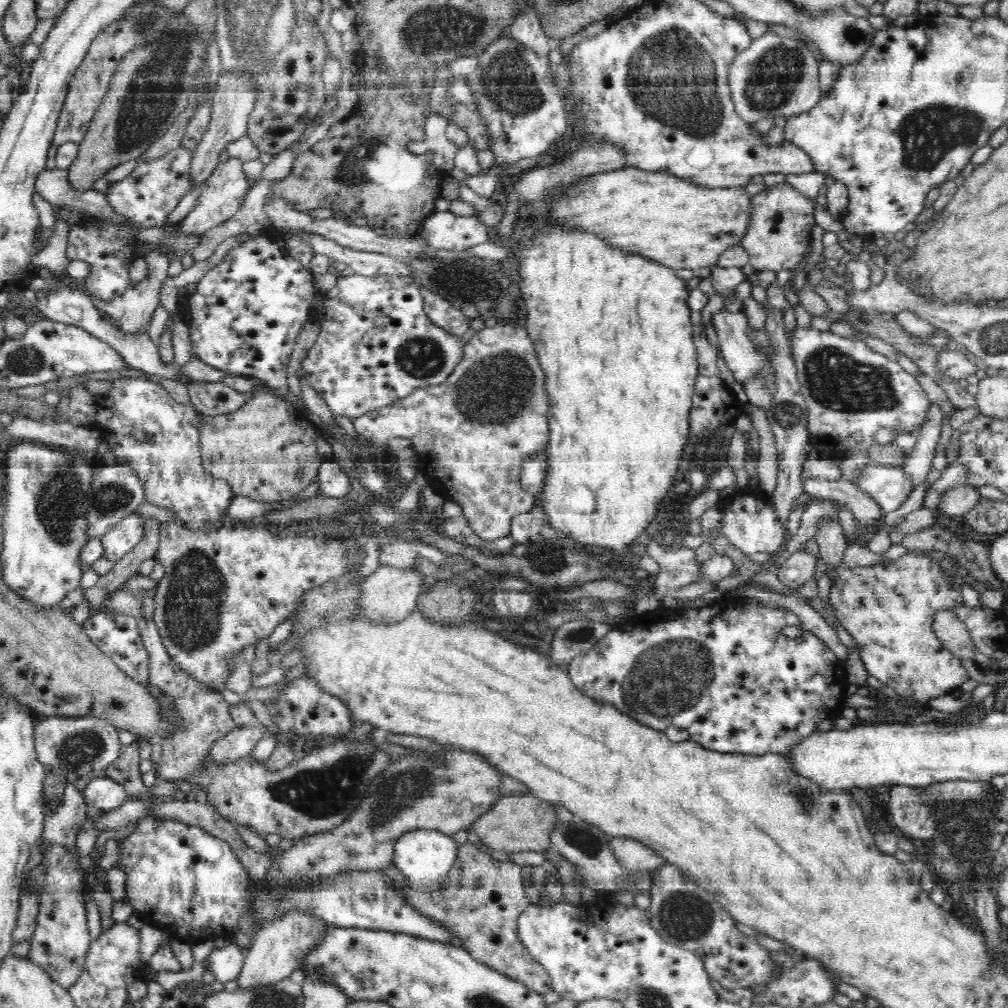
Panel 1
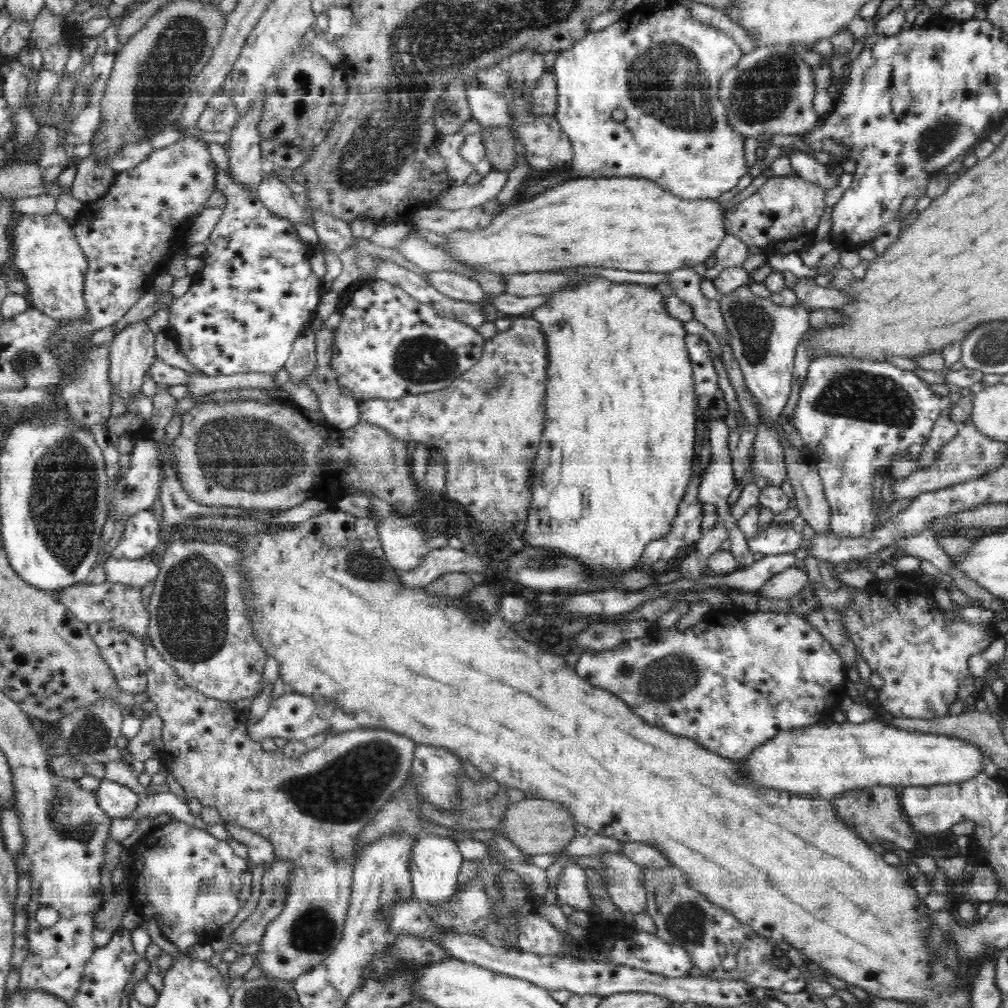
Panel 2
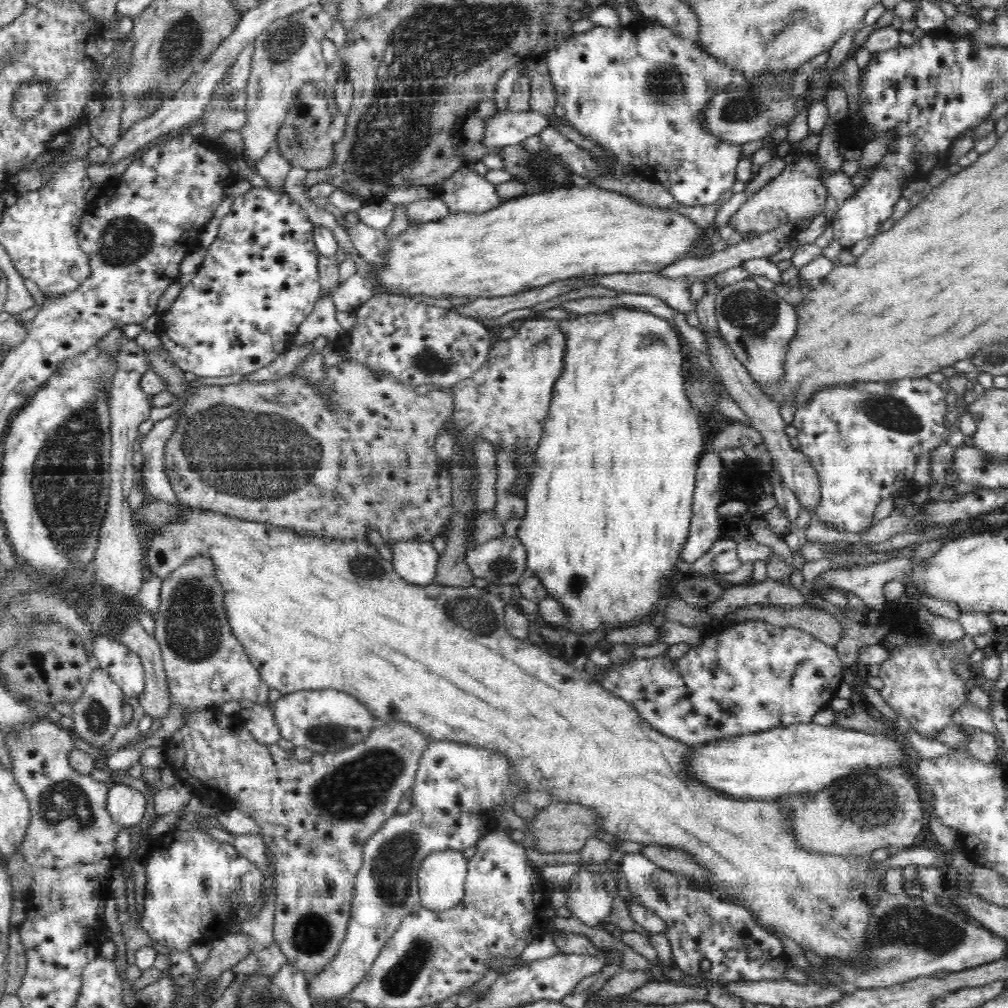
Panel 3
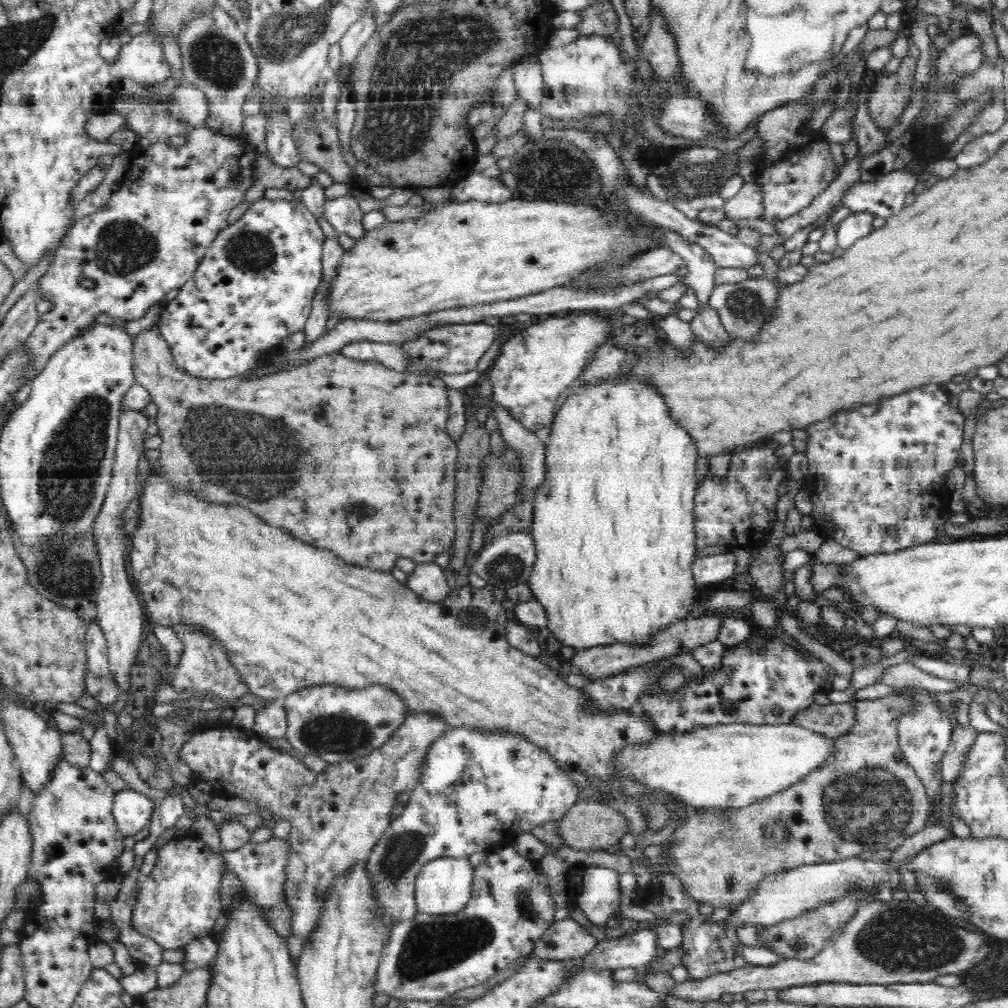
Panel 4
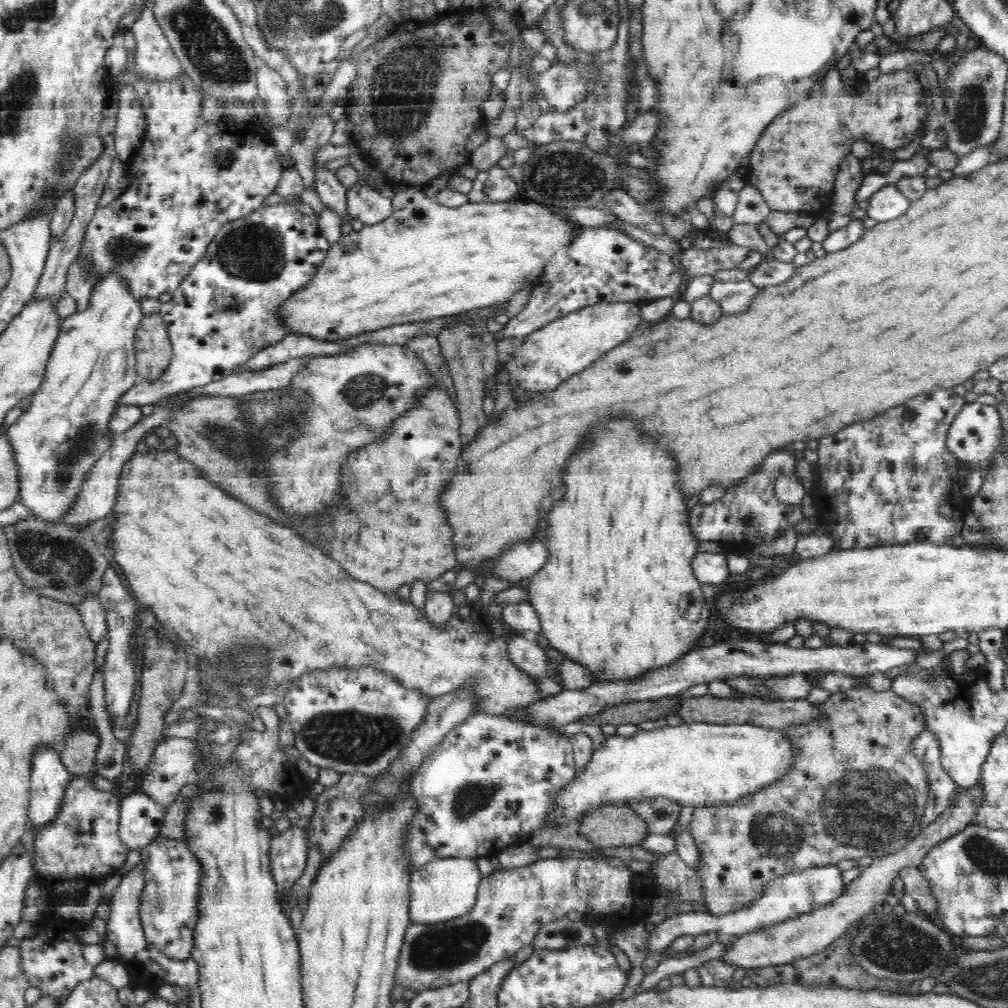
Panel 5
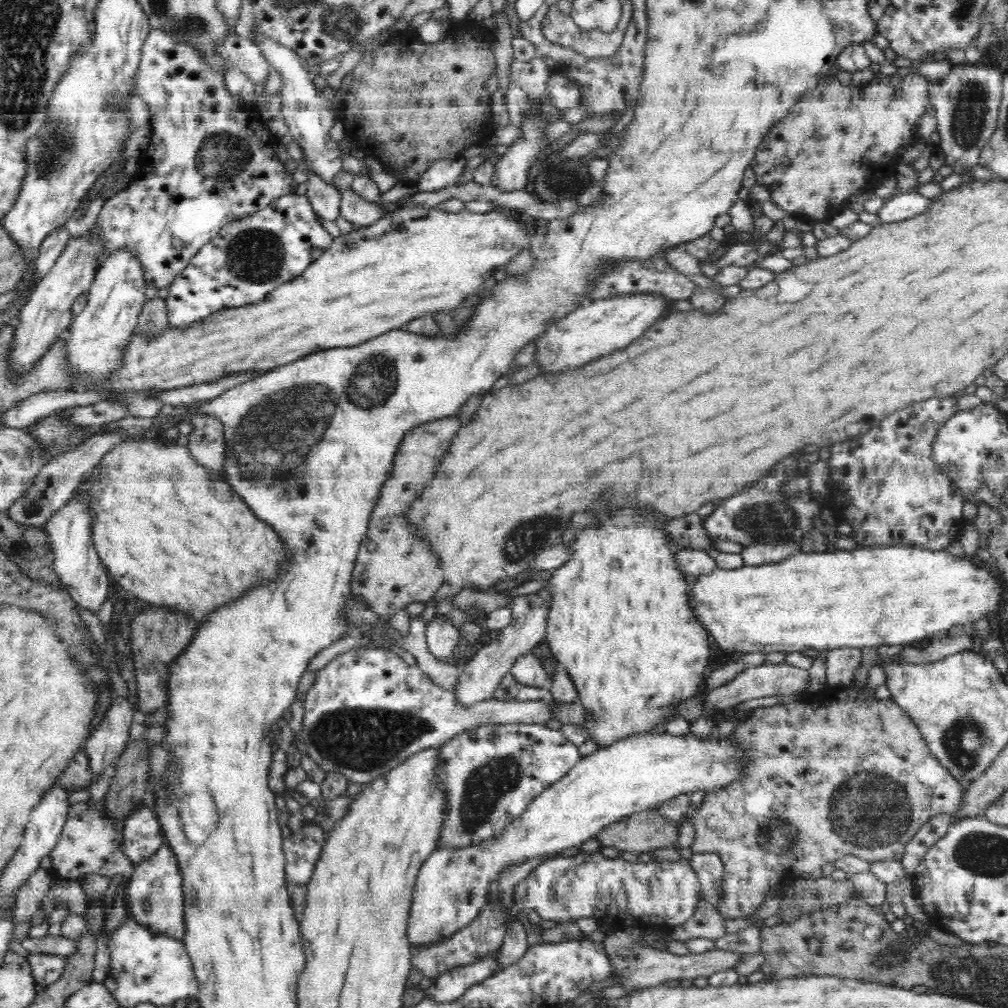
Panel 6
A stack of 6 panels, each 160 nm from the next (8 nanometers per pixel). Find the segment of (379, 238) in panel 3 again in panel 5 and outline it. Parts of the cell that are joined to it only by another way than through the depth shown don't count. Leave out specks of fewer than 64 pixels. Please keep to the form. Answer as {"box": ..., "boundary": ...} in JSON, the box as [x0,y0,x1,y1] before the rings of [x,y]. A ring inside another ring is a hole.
{"box":[314,160,354,222],"boundary":[[[314,160],[314,169],[316,169],[316,183],[317,190],[323,206],[333,210],[344,222],[351,222],[354,218],[348,215],[346,211],[346,196],[348,187],[338,180],[334,171],[329,171],[322,165],[316,164]]]}

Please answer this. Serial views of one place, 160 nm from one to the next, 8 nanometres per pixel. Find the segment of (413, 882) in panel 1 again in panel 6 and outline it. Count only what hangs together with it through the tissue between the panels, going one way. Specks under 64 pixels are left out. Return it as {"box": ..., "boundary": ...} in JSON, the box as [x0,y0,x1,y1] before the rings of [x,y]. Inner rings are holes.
{"box":[407,732,744,950],"boundary":[[[690,732],[684,736],[670,733],[639,734],[639,737],[628,737],[613,742],[606,749],[598,747],[592,754],[581,759],[562,777],[543,790],[520,814],[505,826],[500,835],[493,835],[490,840],[473,843],[472,846],[460,848],[440,848],[430,854],[420,867],[413,888],[412,906],[407,923],[407,938],[414,950],[432,946],[434,942],[448,940],[458,930],[464,929],[472,920],[480,916],[480,912],[488,904],[490,882],[498,880],[499,874],[512,863],[521,863],[529,858],[543,857],[546,854],[562,852],[595,838],[602,829],[630,817],[632,813],[640,813],[646,809],[656,809],[661,802],[666,802],[680,794],[693,792],[710,793],[718,787],[728,786],[740,778],[740,770],[744,770],[744,753],[736,749],[732,735],[720,739],[717,732],[705,739],[696,737]]]}

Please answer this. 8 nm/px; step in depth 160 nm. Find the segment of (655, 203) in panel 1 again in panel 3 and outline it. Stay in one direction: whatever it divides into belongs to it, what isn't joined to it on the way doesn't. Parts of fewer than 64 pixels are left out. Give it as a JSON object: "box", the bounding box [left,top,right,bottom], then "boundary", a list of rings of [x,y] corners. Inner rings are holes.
{"box":[373,184,705,299],"boundary":[[[572,184],[571,187],[560,187],[555,188],[552,190],[542,191],[539,193],[534,193],[532,196],[525,195],[523,197],[514,197],[514,200],[508,199],[503,200],[498,206],[493,207],[492,210],[488,210],[482,212],[482,214],[478,214],[477,212],[465,211],[465,212],[456,212],[456,214],[448,214],[445,218],[440,219],[438,221],[430,221],[424,223],[418,223],[418,225],[409,227],[409,230],[406,230],[401,236],[398,236],[396,240],[390,240],[388,242],[388,246],[386,246],[386,250],[384,250],[384,256],[382,256],[382,265],[384,265],[384,270],[382,272],[378,272],[376,270],[376,274],[382,278],[382,282],[386,284],[386,286],[378,286],[378,288],[373,288],[374,296],[379,296],[379,294],[375,294],[375,290],[378,292],[394,292],[394,294],[426,294],[426,296],[432,296],[432,298],[446,298],[446,296],[470,296],[470,299],[475,298],[496,298],[496,297],[503,297],[508,295],[513,295],[519,293],[520,291],[525,291],[528,289],[539,289],[541,286],[551,285],[557,281],[564,281],[565,279],[573,278],[576,276],[583,276],[583,275],[603,275],[603,274],[612,274],[612,273],[641,273],[641,272],[649,272],[649,273],[658,273],[662,268],[666,268],[666,266],[670,266],[672,262],[676,262],[676,260],[680,260],[680,258],[686,258],[692,256],[694,248],[696,248],[696,244],[700,242],[701,238],[703,237],[705,231],[703,231],[700,226],[696,225],[694,221],[690,218],[686,217],[682,212],[679,212],[676,209],[668,209],[666,207],[654,207],[643,204],[641,201],[634,199],[632,196],[624,195],[619,192],[615,192],[612,190],[605,190],[600,187],[596,187],[595,185],[591,184],[588,186],[580,187]]]}

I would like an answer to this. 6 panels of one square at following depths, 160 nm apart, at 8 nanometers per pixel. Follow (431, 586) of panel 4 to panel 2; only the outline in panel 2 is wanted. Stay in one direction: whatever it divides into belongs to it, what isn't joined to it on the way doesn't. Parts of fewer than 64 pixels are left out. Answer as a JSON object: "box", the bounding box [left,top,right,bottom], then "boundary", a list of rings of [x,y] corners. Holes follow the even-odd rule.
{"box":[377,515,448,572],"boundary":[[[396,515],[377,523],[377,531],[387,561],[404,572],[418,568],[432,549],[448,546],[448,538],[444,534],[427,538],[427,534],[418,531],[406,520],[396,518]]]}

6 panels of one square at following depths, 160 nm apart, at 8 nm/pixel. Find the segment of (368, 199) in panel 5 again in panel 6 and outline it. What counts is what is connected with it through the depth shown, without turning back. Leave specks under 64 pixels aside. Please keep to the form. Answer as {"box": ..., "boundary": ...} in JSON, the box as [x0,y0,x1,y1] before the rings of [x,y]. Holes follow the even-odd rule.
{"box":[340,188,384,227],"boundary":[[[351,188],[341,191],[340,215],[344,220],[365,227],[380,220],[383,217],[382,214],[384,211],[380,203],[374,203],[374,201],[370,203],[362,199]]]}

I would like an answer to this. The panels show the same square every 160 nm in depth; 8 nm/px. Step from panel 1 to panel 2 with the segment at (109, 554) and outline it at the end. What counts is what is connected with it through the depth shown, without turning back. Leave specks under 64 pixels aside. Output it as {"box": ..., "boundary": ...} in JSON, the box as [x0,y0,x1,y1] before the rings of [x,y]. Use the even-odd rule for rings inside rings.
{"box":[110,509,160,560],"boundary":[[[150,509],[140,510],[127,518],[120,541],[110,557],[116,560],[147,558],[158,544],[159,524],[160,520]]]}

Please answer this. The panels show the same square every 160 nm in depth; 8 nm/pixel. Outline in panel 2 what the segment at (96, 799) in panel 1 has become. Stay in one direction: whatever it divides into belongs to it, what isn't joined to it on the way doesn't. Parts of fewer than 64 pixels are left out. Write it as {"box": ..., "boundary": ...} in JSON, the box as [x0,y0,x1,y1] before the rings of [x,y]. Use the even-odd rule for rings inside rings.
{"box":[96,778,138,819],"boundary":[[[107,778],[100,781],[96,794],[100,808],[112,819],[132,816],[138,804],[137,792]]]}

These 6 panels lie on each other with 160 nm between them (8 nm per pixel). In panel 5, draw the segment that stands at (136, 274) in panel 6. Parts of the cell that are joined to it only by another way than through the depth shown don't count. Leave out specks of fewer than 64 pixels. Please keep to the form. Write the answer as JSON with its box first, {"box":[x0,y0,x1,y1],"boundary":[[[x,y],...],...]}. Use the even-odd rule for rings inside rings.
{"box":[6,271,144,523],"boundary":[[[110,271],[94,285],[87,309],[76,310],[62,320],[58,338],[47,362],[43,384],[31,396],[31,405],[27,406],[13,425],[6,427],[6,436],[10,439],[20,471],[17,502],[30,510],[35,519],[60,523],[60,518],[77,502],[80,486],[88,478],[89,471],[102,457],[102,453],[112,446],[114,436],[109,432],[108,420],[117,409],[120,396],[139,381],[135,369],[134,338],[142,318],[144,313],[140,311],[140,300],[127,289],[123,278]]]}

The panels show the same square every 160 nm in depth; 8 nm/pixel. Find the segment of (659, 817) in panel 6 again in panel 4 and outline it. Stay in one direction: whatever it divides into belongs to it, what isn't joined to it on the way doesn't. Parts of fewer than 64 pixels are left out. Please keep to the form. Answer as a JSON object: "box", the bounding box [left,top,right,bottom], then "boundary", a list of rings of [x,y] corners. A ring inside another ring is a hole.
{"box":[557,798,630,852],"boundary":[[[580,798],[571,806],[566,816],[557,822],[557,825],[563,844],[584,852],[590,849],[606,849],[610,845],[618,844],[620,838],[628,833],[630,821],[615,807],[596,800]]]}

